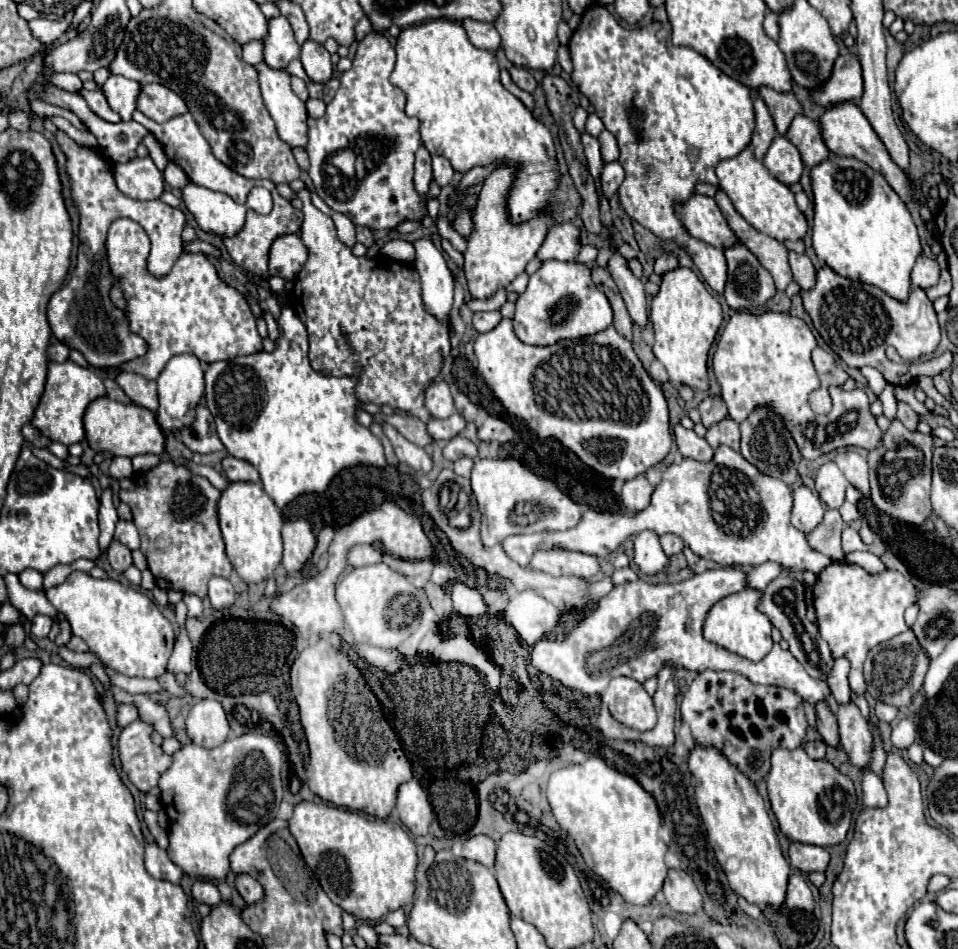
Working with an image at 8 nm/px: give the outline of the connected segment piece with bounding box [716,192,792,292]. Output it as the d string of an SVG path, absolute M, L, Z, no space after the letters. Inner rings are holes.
M724 192L716 194L716 204L720 206L724 218L728 220L728 226L736 232L740 242L760 260L760 264L772 274L776 288L782 292L792 282L792 272L788 266L788 250L782 242L758 232L752 228L732 206L730 198Z

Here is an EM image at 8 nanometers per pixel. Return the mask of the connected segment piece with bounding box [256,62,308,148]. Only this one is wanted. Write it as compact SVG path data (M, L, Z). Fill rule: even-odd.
M264 62L256 66L260 72L260 88L264 104L276 124L278 136L290 148L306 148L308 124L304 102L292 92L286 70L272 70Z

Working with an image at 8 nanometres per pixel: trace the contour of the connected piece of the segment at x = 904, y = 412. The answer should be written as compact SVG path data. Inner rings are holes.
M898 402L898 420L910 430L910 432L916 432L916 426L918 426L918 420L920 416L904 402Z

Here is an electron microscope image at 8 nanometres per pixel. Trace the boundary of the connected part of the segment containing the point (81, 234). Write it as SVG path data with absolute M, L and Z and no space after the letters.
M56 132L56 142L60 144L62 152L66 154L66 174L70 178L70 196L72 202L80 214L80 226L78 226L78 258L76 258L76 268L72 272L72 278L68 284L64 284L58 292L52 294L48 302L48 324L56 338L66 344L72 350L82 352L86 362L90 366L98 368L116 368L124 362L130 362L138 356L144 356L144 350L148 350L144 338L138 334L132 334L126 314L116 308L110 300L110 290L116 284L116 278L110 272L108 266L108 254L106 254L106 232L110 224L118 218L130 218L138 222L150 242L150 254L146 260L146 268L152 276L162 278L166 276L178 256L182 254L182 228L184 228L184 214L162 200L150 200L150 202L140 202L124 196L116 182L114 182L114 172L112 172L112 162L98 152L96 148L80 146L76 144L68 134Z

